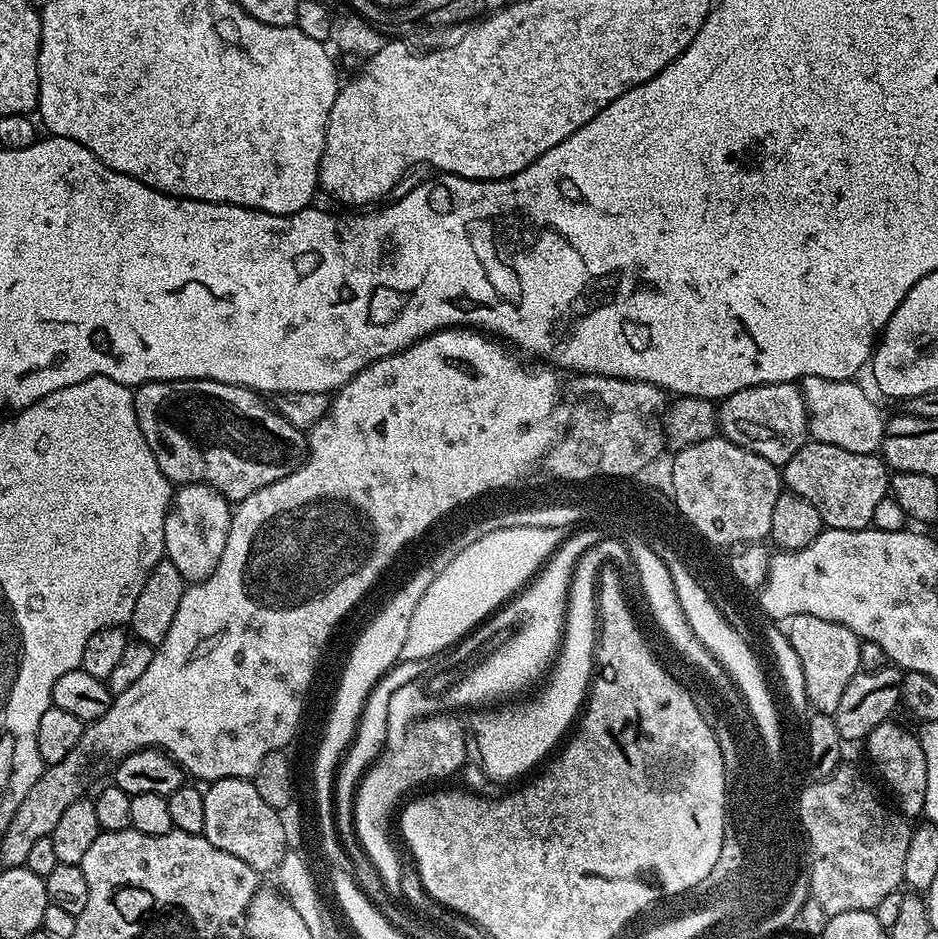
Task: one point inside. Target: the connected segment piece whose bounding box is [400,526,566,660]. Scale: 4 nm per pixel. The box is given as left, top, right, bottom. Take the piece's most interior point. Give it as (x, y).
(484, 576)

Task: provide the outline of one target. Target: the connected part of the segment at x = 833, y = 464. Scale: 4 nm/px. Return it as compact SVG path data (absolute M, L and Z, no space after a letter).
M809 442L782 465L782 484L787 491L806 498L827 527L862 530L871 525L878 502L890 492L890 468L880 458L876 454L854 454L838 446Z

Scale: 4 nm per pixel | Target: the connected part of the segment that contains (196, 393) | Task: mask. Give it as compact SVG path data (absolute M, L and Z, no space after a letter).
M155 380L139 385L132 397L142 438L146 438L146 446L150 446L162 474L166 474L173 485L209 484L228 501L239 502L262 490L262 486L286 478L286 474L299 468L306 459L305 433L276 412L269 401L267 404L261 393L250 388L213 380Z

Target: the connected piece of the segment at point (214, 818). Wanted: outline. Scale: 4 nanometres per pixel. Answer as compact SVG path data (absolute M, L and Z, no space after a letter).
M222 778L213 780L203 789L203 835L210 846L242 858L258 874L275 873L283 860L288 839L283 833L282 821L273 809L256 791L251 779Z

